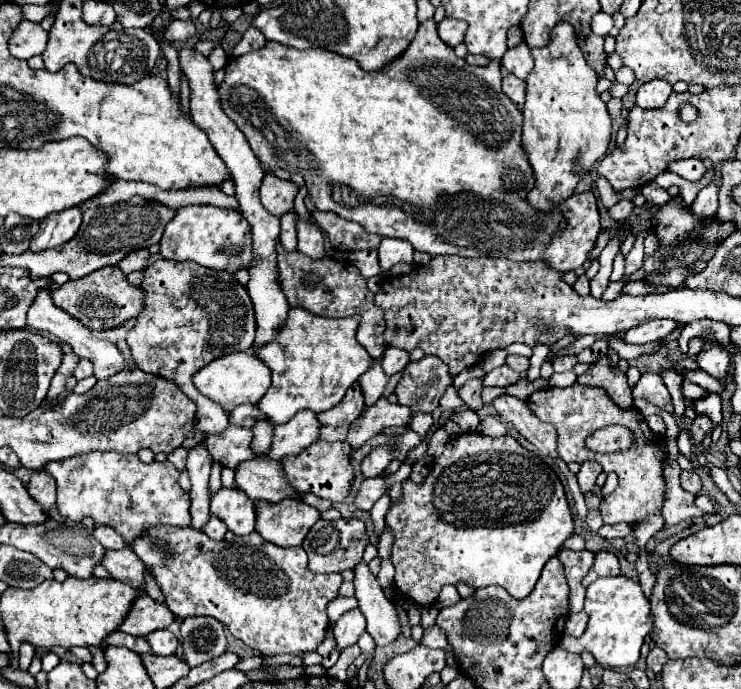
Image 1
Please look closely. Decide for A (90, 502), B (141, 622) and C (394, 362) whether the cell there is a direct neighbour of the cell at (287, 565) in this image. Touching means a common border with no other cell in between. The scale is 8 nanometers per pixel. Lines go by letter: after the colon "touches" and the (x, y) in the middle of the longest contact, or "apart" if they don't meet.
A: touches (157, 525)
B: touches (169, 609)
C: apart

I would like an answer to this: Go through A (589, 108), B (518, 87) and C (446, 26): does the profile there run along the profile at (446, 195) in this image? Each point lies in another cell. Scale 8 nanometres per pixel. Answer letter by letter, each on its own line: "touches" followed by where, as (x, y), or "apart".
A: touches (534, 174)
B: touches (508, 96)
C: touches (442, 39)

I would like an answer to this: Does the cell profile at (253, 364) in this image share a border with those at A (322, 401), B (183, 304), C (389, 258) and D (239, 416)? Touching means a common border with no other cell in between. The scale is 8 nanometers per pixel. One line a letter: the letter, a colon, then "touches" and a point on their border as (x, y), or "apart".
A: touches (270, 373)
B: touches (206, 366)
C: apart
D: touches (242, 404)

